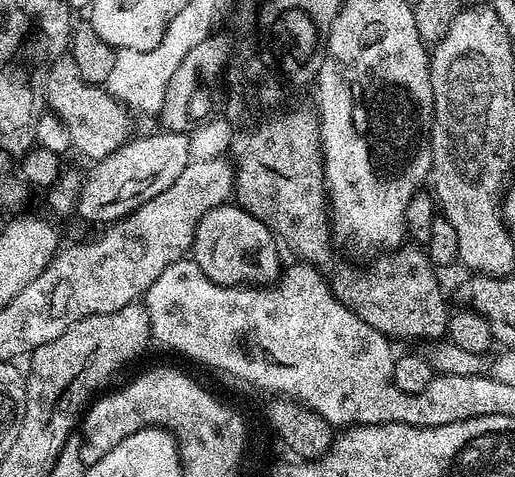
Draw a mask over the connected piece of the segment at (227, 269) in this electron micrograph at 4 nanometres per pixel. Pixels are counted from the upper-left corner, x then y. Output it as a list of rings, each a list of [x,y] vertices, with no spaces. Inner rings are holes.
[[[222,203],[208,210],[195,226],[192,259],[217,284],[270,286],[279,279],[284,263],[278,257],[279,241],[268,225],[237,203]]]

